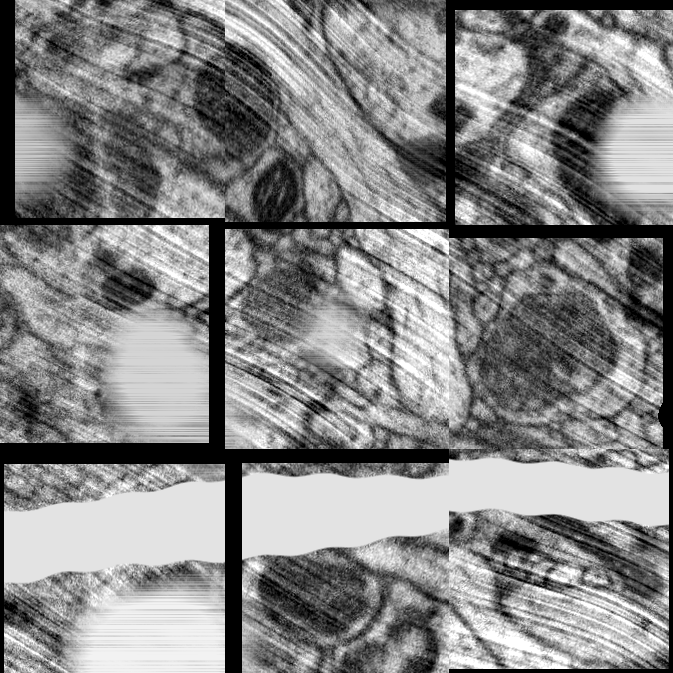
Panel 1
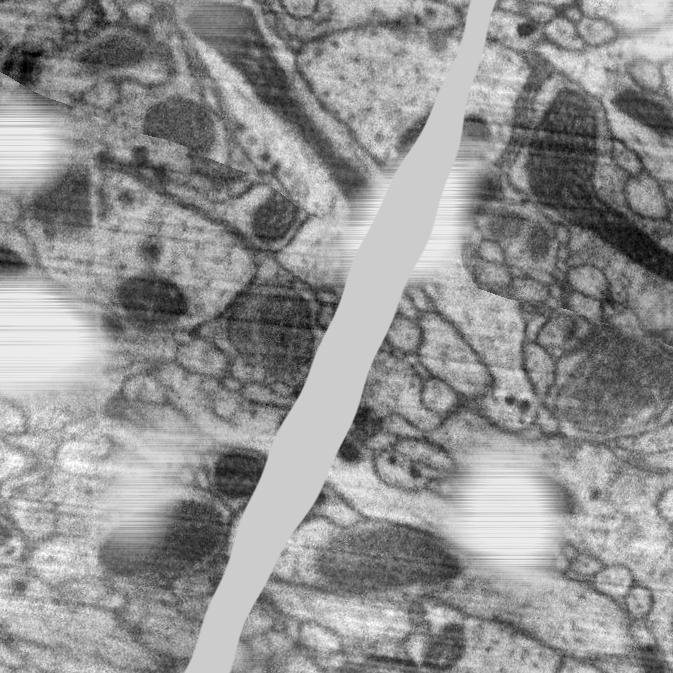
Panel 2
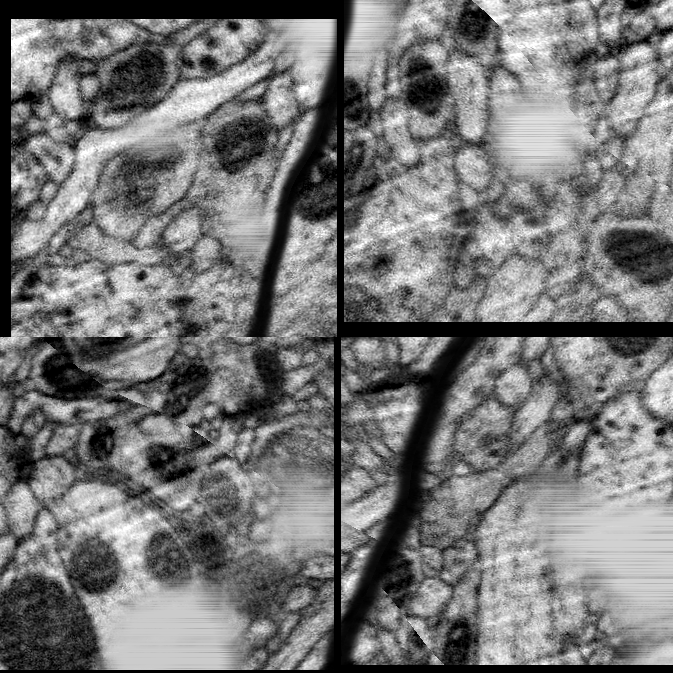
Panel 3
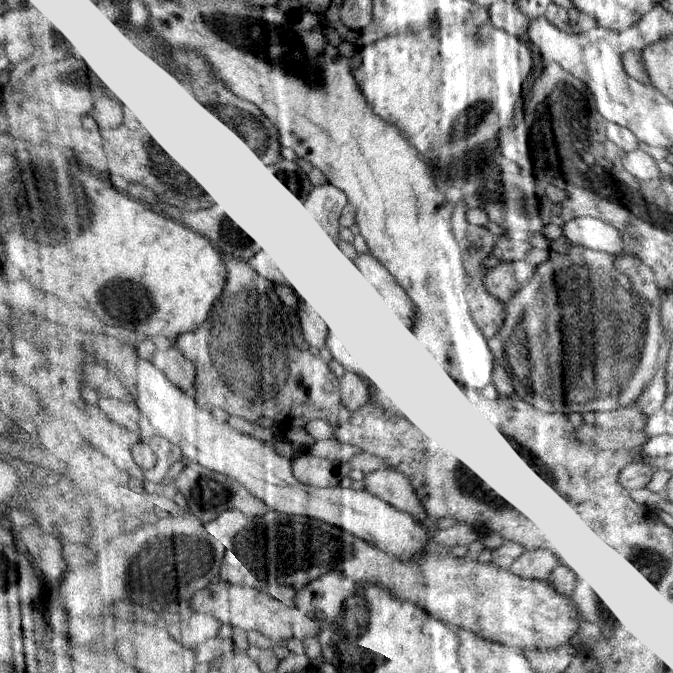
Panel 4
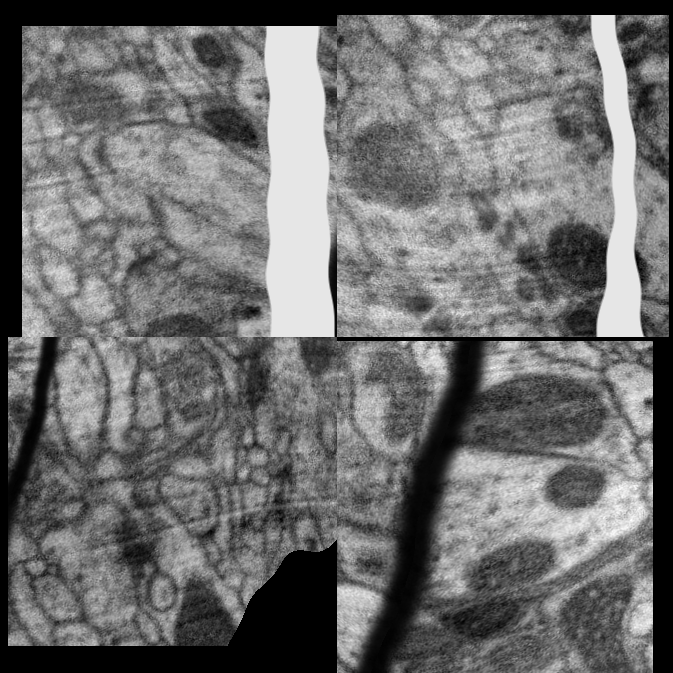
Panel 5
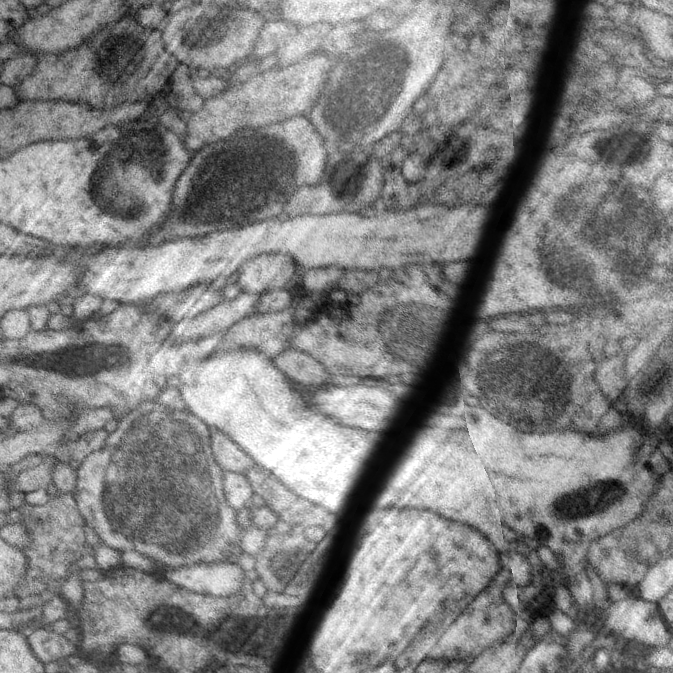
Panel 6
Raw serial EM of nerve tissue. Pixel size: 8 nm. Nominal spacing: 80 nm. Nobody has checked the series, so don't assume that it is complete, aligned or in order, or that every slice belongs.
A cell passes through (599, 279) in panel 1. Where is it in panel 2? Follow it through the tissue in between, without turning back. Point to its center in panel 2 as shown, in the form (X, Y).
(588, 280)

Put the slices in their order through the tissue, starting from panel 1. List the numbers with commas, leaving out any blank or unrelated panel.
1, 6, 4, 2, 5, 3

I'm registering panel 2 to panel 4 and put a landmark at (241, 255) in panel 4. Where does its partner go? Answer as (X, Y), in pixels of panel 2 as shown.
(268, 251)

